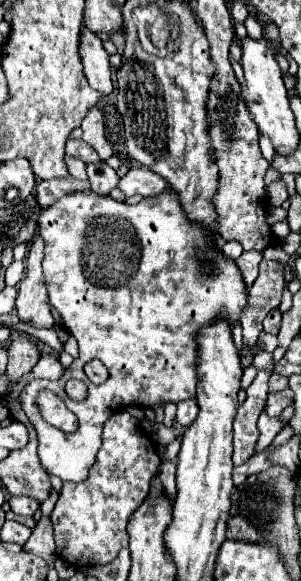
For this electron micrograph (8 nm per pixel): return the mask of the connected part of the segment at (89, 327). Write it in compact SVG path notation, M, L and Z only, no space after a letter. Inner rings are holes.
M91 190L71 192L59 198L55 204L43 208L37 222L39 234L45 240L43 270L49 288L49 302L59 312L63 328L79 342L81 354L57 382L31 380L21 390L19 402L23 412L27 414L27 420L37 432L37 454L45 472L61 478L63 482L83 482L89 476L89 468L95 462L95 454L101 446L99 438L103 432L103 424L113 414L113 410L121 410L127 406L159 406L195 398L195 334L205 324L211 324L211 320L215 320L219 312L225 312L229 320L239 318L241 310L247 304L247 288L235 262L225 260L219 250L215 258L215 274L211 274L205 264L197 260L197 252L203 252L203 248L215 244L207 240L207 230L185 218L175 192L163 192L153 198L143 198L133 206L117 202L111 196L99 196ZM93 358L101 360L105 368L109 368L109 378L101 386L95 386L83 372L83 366ZM71 378L85 382L85 400L71 400L65 394L65 384ZM45 388L55 392L79 418L79 430L75 434L65 434L41 418L35 398Z

